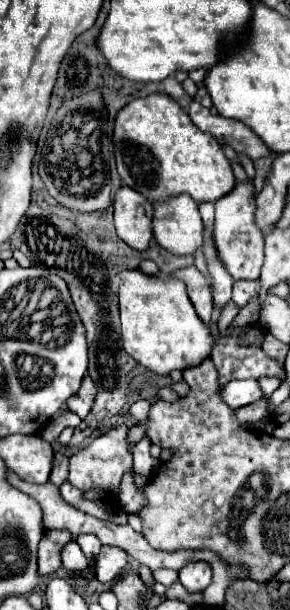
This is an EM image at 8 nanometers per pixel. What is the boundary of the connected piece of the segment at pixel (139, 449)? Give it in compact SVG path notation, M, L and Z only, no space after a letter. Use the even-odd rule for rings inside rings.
M143 436L137 442L137 446L133 448L133 471L146 479L149 479L152 472L161 464L159 459L155 459L149 454L149 446L151 446L151 440L147 436Z

